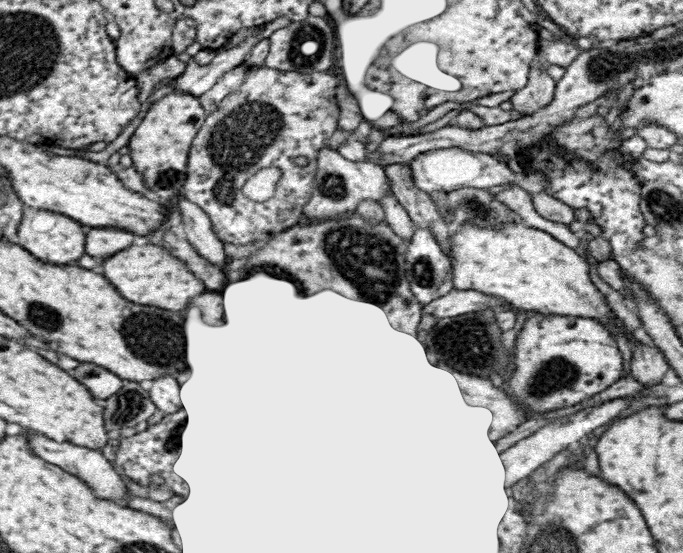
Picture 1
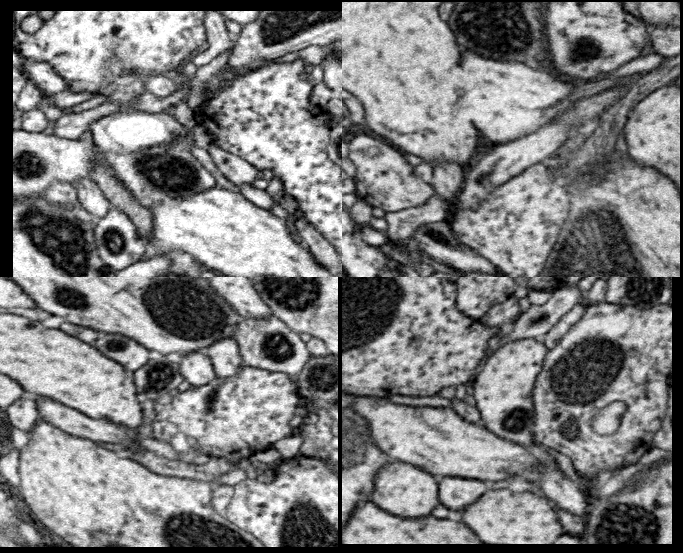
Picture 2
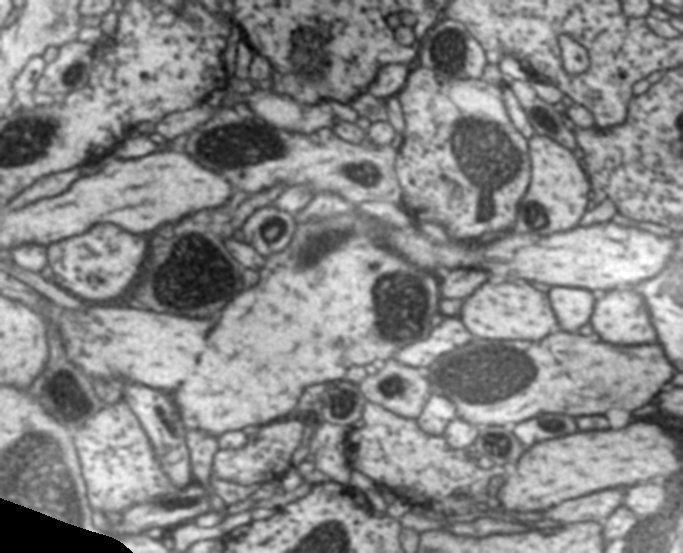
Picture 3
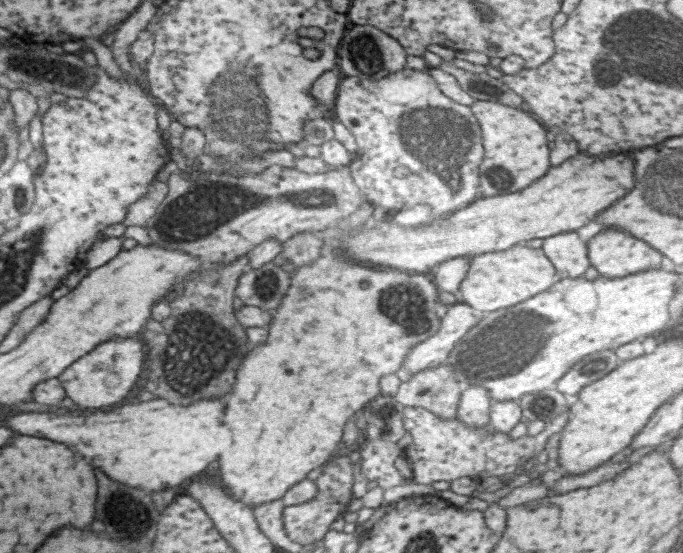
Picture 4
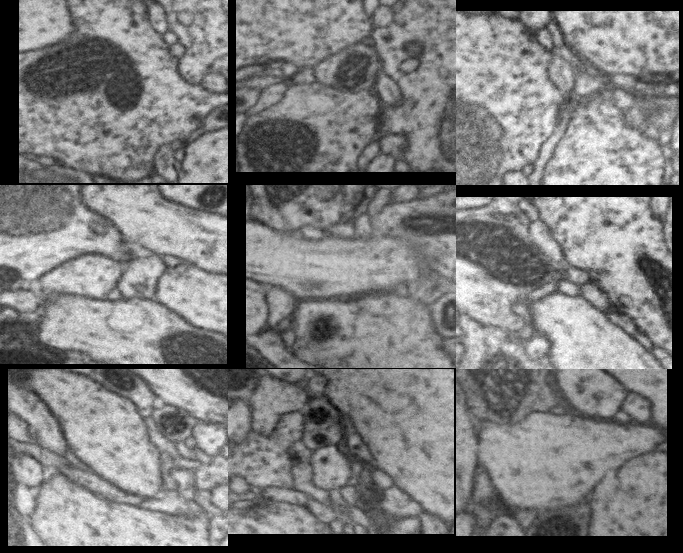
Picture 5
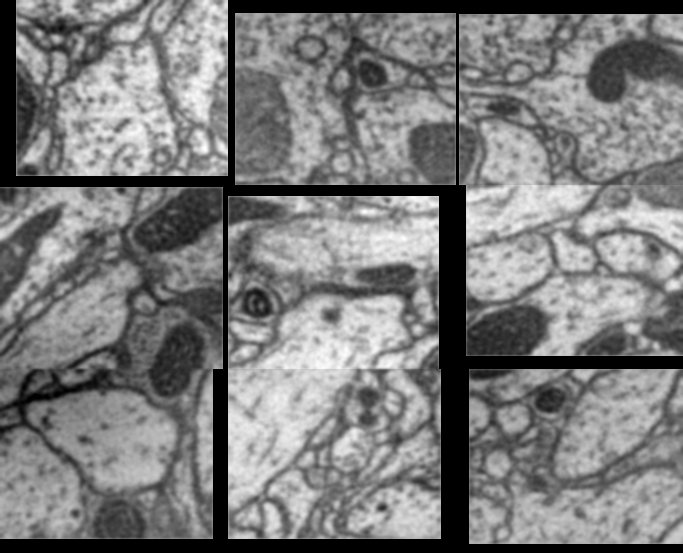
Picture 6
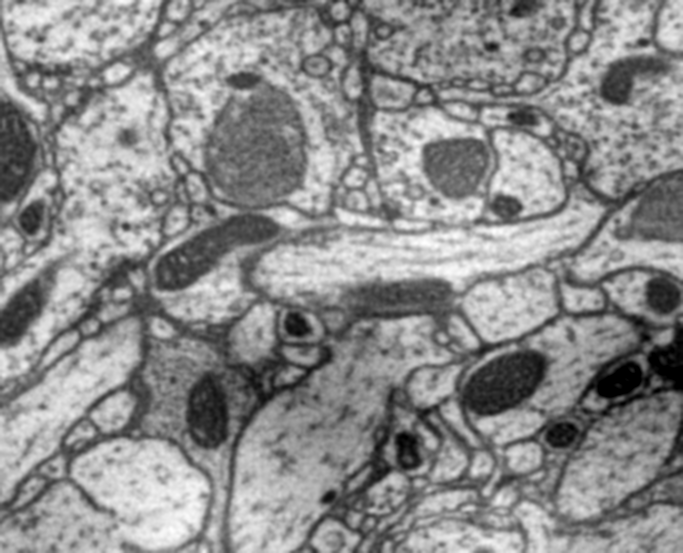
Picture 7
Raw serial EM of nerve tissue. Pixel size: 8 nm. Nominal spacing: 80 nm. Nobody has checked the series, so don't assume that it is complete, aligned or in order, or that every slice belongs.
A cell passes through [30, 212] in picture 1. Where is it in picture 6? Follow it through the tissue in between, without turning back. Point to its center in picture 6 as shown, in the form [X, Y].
[625, 253]

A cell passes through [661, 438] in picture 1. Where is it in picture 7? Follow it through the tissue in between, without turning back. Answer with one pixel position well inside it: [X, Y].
[60, 552]

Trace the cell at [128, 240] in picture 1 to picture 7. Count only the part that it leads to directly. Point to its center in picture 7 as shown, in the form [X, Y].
[576, 300]

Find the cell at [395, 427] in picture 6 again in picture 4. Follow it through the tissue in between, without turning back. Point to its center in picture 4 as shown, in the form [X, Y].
[435, 390]

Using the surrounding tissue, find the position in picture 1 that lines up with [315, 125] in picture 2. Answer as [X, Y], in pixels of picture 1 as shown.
[630, 172]

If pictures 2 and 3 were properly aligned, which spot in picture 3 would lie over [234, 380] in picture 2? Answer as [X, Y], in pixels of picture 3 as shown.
[428, 429]

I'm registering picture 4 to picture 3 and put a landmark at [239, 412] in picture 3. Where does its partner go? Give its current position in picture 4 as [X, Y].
[293, 463]

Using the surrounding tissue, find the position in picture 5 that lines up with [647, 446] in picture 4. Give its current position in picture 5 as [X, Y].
[65, 459]

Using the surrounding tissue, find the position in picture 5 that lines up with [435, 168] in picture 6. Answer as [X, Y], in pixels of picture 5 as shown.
[287, 167]

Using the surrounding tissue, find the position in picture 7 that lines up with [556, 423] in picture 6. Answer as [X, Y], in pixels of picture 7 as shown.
[568, 456]

